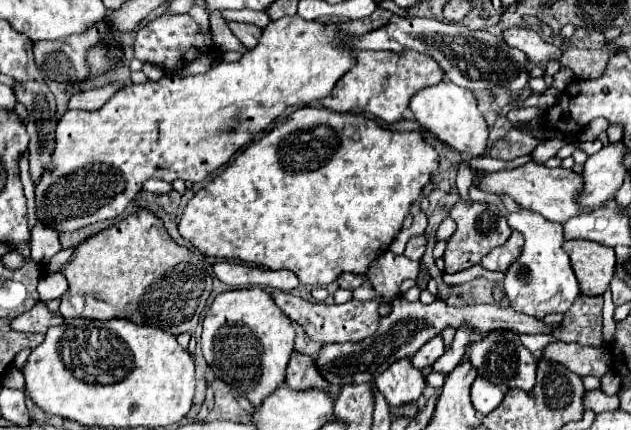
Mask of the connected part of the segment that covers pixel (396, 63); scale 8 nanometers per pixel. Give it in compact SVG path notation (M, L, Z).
M356 50L356 64L340 78L330 96L322 98L322 106L334 112L358 112L370 114L386 124L394 124L404 116L412 94L426 86L434 86L444 78L444 70L438 62L416 50L402 52L374 52L374 50Z

